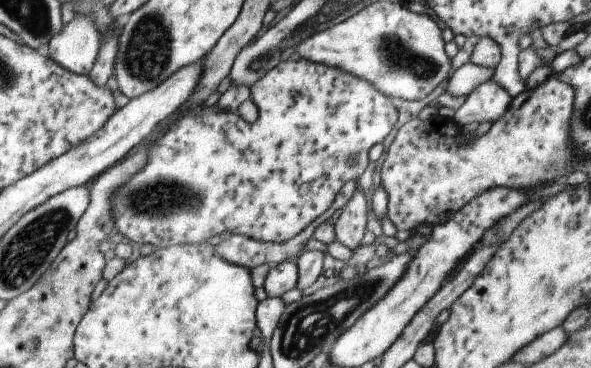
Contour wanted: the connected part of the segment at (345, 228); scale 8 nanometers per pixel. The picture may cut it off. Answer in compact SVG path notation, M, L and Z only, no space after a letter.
M358 186L353 197L342 208L342 213L334 225L338 242L352 250L360 247L367 225L368 199Z

